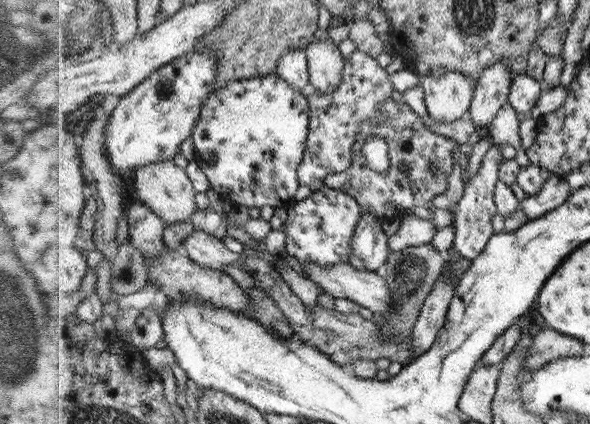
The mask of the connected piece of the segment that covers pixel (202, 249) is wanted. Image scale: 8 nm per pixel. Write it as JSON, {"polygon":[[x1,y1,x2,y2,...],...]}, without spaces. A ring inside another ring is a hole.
{"polygon":[[200,230,187,238,185,252,198,264,222,272,228,264,236,265,245,258,244,252,229,250,220,237]]}

